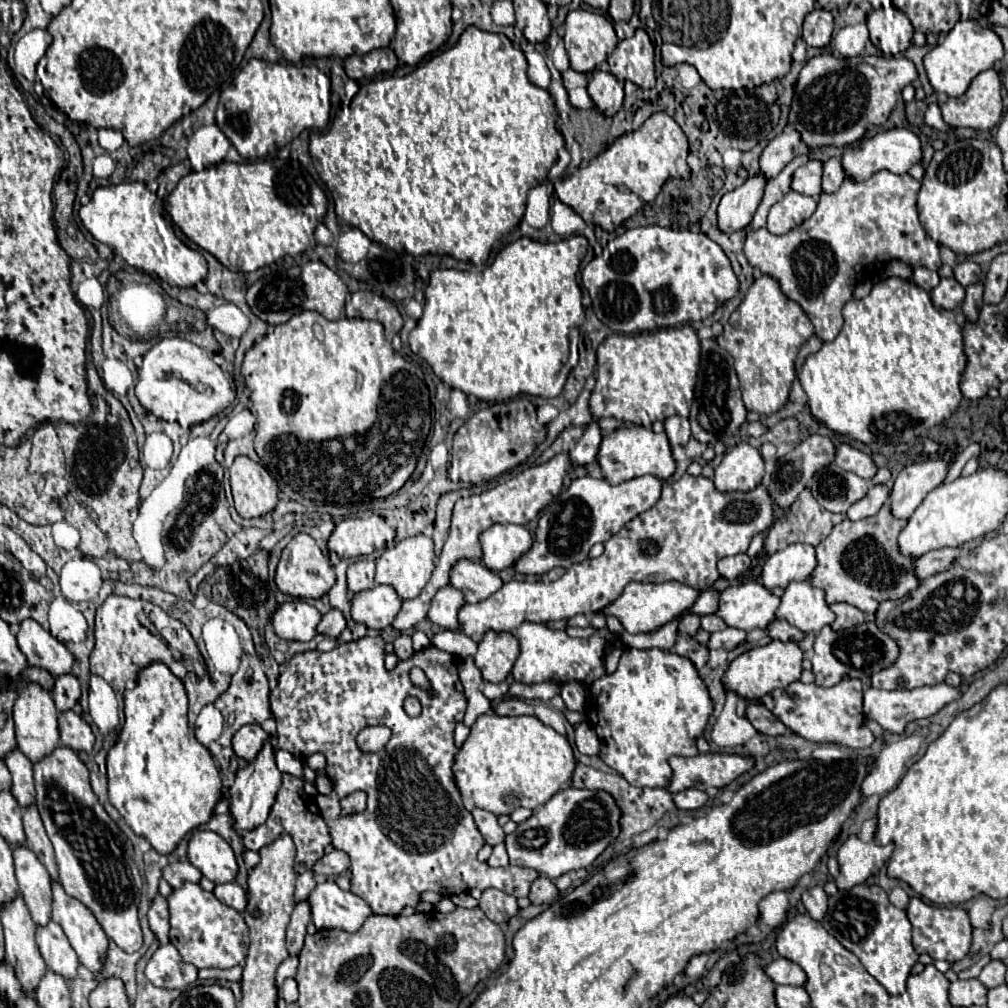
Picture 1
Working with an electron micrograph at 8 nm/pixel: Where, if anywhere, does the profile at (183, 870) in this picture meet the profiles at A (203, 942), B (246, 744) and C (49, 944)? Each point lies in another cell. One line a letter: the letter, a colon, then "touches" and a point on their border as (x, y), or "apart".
A: touches (184, 883)
B: apart
C: apart

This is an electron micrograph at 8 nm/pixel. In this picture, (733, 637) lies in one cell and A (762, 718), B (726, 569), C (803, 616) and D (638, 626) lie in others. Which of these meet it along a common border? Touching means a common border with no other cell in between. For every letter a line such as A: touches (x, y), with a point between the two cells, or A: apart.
A: apart
B: apart
C: apart
D: apart

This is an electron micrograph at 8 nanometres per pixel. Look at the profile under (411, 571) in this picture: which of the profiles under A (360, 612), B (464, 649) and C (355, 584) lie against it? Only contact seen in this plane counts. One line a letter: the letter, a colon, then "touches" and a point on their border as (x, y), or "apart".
A: touches (393, 589)
B: apart
C: touches (374, 574)

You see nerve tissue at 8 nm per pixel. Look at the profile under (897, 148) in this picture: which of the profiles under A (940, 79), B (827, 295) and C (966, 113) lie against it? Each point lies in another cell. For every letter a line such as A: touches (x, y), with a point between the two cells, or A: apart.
A: apart
B: touches (873, 174)
C: apart

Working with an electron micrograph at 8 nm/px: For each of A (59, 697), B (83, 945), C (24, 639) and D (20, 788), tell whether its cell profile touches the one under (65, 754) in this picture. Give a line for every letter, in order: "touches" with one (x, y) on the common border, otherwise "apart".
A: apart
B: touches (84, 905)
C: apart
D: touches (33, 783)

